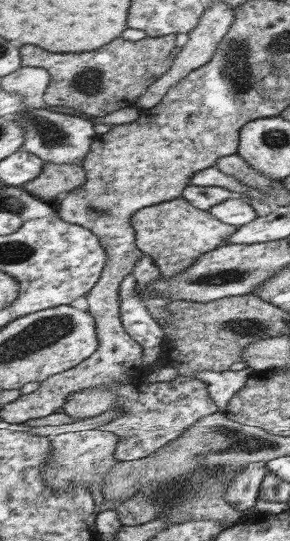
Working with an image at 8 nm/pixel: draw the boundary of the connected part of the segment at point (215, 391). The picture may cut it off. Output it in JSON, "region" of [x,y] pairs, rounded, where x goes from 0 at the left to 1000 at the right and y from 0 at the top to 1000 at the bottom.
{"region":[[[845,678],[828,686],[776,684],[745,691],[690,684],[666,697],[710,710],[717,726],[752,754],[745,760],[769,763],[783,741],[834,715],[862,693],[869,682]]]}

